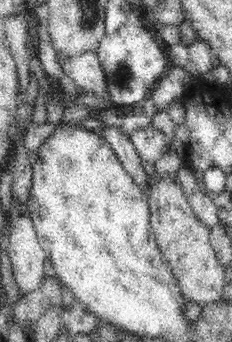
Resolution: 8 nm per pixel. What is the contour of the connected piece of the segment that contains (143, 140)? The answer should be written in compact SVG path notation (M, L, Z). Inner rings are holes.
M142 127L127 133L127 141L135 147L144 162L155 164L171 146L171 138L155 127Z

